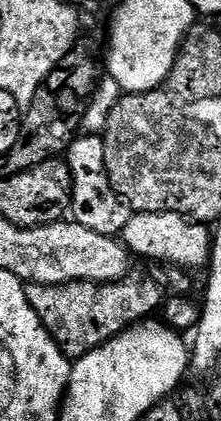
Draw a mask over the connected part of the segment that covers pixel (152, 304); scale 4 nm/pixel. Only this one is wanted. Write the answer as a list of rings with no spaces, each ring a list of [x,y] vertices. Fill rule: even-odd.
[[[134,274],[110,282],[78,280],[72,284],[28,283],[26,290],[29,306],[72,362],[97,350],[114,336],[120,336],[125,329],[138,324],[140,320],[154,317],[165,303],[165,291],[157,281]]]

